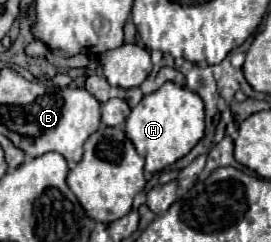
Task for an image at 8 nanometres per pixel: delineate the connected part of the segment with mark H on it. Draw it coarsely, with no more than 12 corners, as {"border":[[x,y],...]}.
{"border":[[173,83],[145,95],[125,135],[159,173],[203,137],[201,97]]}

